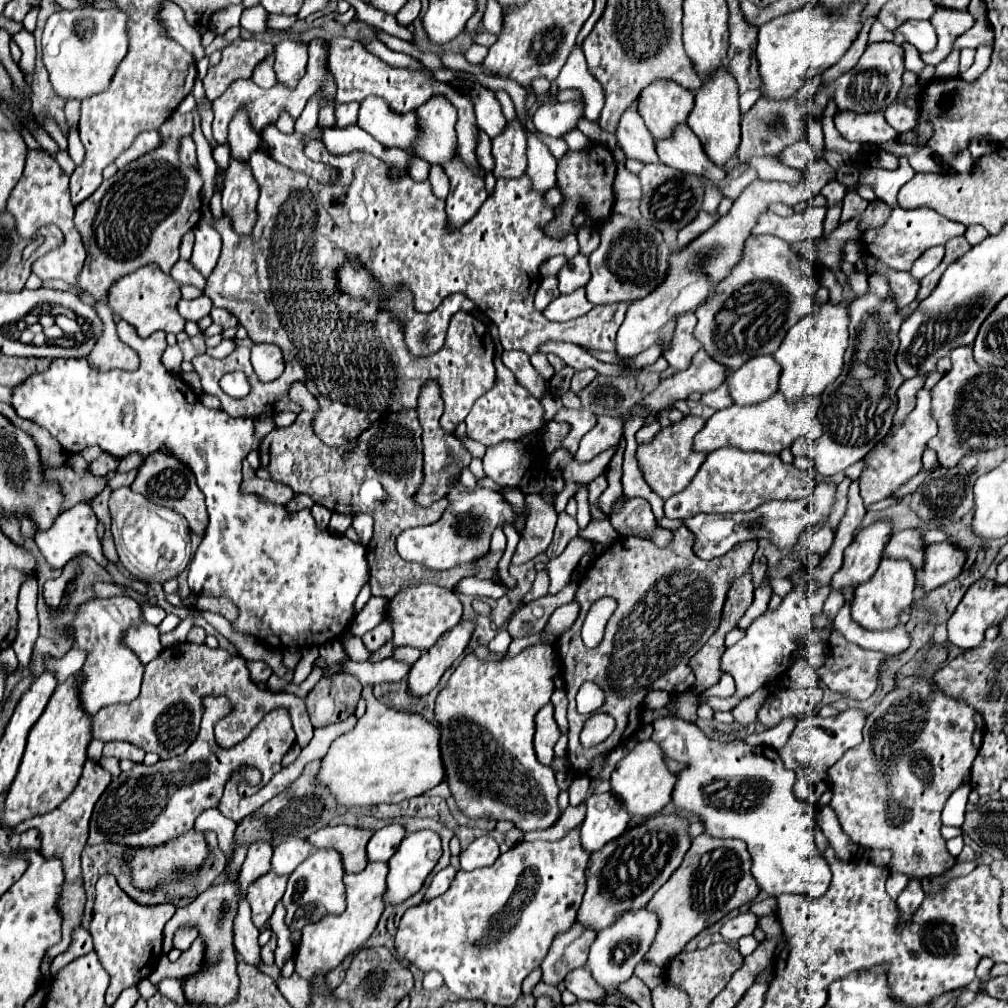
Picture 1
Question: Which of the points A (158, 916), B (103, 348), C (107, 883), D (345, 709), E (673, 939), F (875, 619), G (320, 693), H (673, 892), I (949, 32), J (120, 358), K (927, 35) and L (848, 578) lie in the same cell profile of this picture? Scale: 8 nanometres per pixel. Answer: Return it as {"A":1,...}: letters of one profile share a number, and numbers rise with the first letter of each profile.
{"A":1,"B":2,"C":1,"D":3,"E":4,"F":5,"G":3,"H":4,"I":6,"J":2,"K":7,"L":8}

